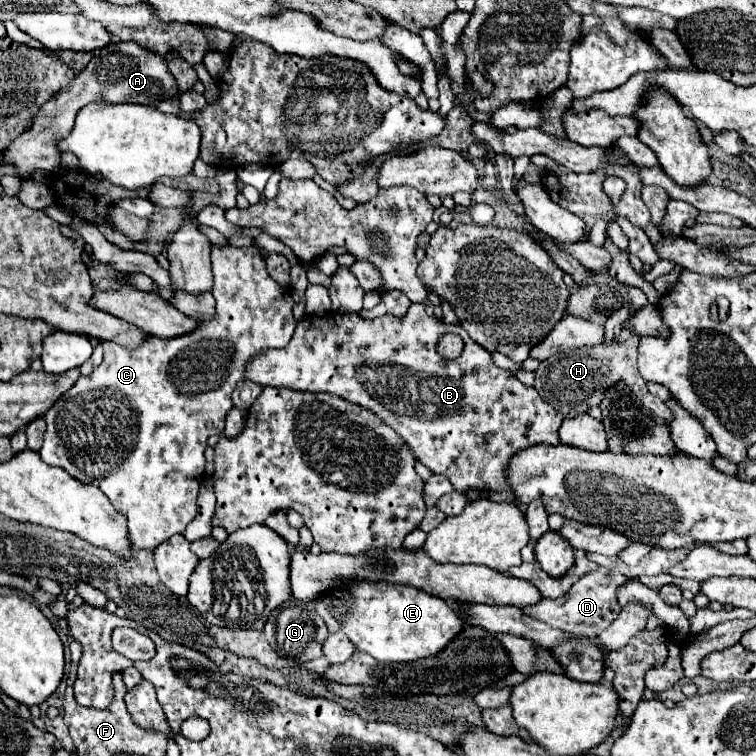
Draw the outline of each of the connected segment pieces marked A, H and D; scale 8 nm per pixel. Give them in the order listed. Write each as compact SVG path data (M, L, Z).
M109 42L103 50L93 52L93 60L63 88L59 90L51 102L45 102L33 118L33 124L17 136L9 148L1 154L1 164L11 164L17 168L17 176L21 180L31 178L33 170L53 172L61 162L59 142L67 138L75 124L75 114L87 106L89 102L107 102L107 104L147 104L155 106L161 100L177 96L175 80L167 70L167 62L141 48L135 42Z
M630 323L626 325L626 328L630 331L631 336L621 344L607 344L607 346L599 344L595 348L571 348L567 352L561 352L561 354L555 354L555 356L543 360L535 372L535 390L541 394L541 398L547 404L555 406L555 410L559 410L565 418L573 418L573 416L587 412L591 406L599 406L601 400L605 398L607 390L611 390L615 384L623 382L637 394L637 398L643 402L643 406L647 406L659 418L669 422L671 412L667 410L665 402L647 392L645 380L641 378L641 374L635 366L635 350L638 348L639 336Z
M597 568L595 572L583 576L579 582L575 582L571 586L571 592L567 592L561 598L545 598L539 600L535 606L525 608L523 612L527 612L527 616L539 618L545 624L571 632L575 636L587 636L587 638L597 638L621 612L621 606L617 602L617 588L623 586L627 582L627 576L623 576L621 572L609 570L609 568Z

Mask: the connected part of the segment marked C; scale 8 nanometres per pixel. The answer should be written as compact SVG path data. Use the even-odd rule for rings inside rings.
M213 246L211 248L211 262L213 262L213 276L215 276L215 286L211 290L211 294L217 300L217 314L211 322L203 324L203 330L197 330L195 334L189 334L189 338L171 338L171 340L161 340L161 338L147 338L147 342L139 348L127 348L123 350L121 346L115 346L113 342L103 342L105 344L105 354L103 354L103 362L89 374L89 376L81 376L75 386L71 390L67 390L51 408L49 412L43 416L47 422L47 430L45 430L45 438L43 438L43 446L41 446L41 458L51 464L51 466L61 466L69 476L77 478L79 482L85 484L93 484L97 486L115 506L115 510L119 510L121 514L127 516L129 520L129 534L133 540L135 548L143 548L143 550L155 550L159 544L163 544L165 540L169 540L173 534L183 534L187 524L197 516L197 494L199 494L199 484L205 472L205 448L207 448L207 438L211 434L221 434L225 428L225 416L227 412L233 408L231 402L231 392L235 388L237 382L243 380L243 366L247 364L249 358L253 358L257 352L261 352L263 348L279 348L279 342L289 342L295 330L295 318L293 318L293 298L289 294L287 288L277 286L277 282L267 274L265 268L265 260L259 252L259 248L249 246L249 248L233 248L233 246ZM97 392L99 396L103 396L107 402L107 396L113 396L113 400L109 398L109 402L123 402L125 404L99 404L97 402Z

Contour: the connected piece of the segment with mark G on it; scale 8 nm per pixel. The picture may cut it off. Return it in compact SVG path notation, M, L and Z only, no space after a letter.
M293 598L283 602L279 610L269 618L265 624L265 636L271 648L281 656L281 658L291 658L295 662L309 662L313 658L321 656L321 642L327 638L327 626L323 624L323 618L315 614L311 604L307 602L295 602Z

